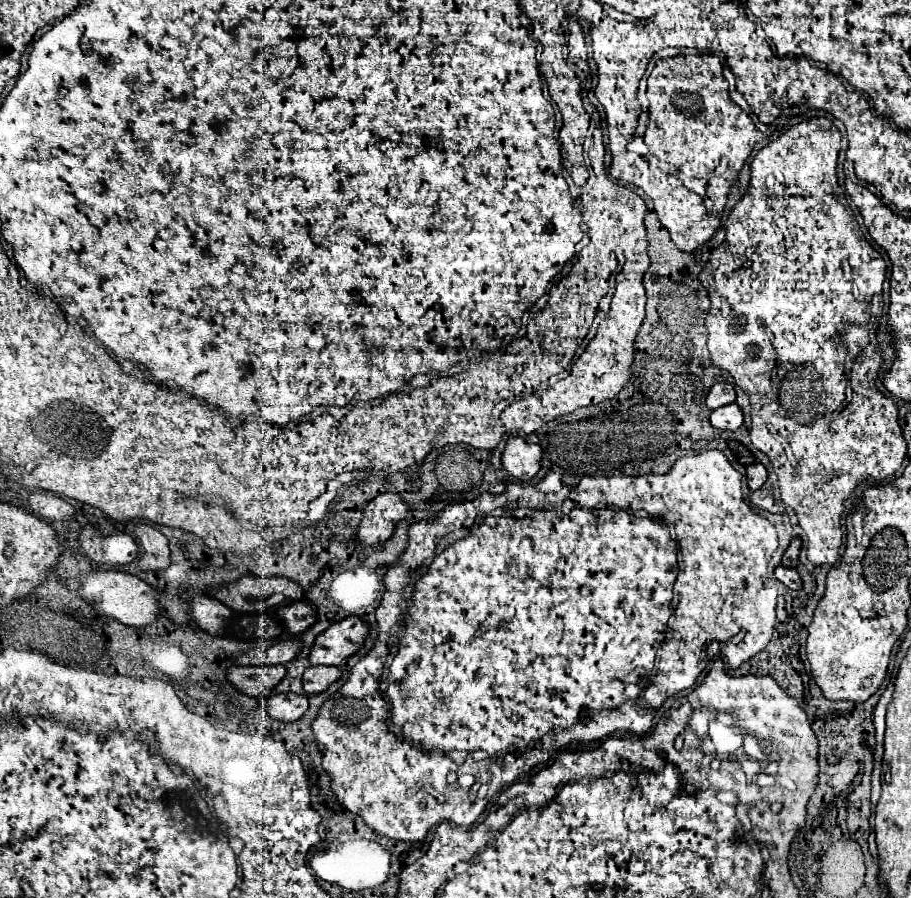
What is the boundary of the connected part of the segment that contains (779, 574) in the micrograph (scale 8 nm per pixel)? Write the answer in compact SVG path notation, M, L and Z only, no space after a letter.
M779 565L779 567L775 569L775 577L777 577L785 587L789 587L789 589L793 589L793 591L801 589L801 585L803 585L797 569L789 569L789 567Z

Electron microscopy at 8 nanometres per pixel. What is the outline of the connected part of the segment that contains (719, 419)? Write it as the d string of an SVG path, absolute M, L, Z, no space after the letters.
M733 403L727 407L719 407L711 413L711 425L715 429L727 429L727 431L735 431L743 425L743 411Z

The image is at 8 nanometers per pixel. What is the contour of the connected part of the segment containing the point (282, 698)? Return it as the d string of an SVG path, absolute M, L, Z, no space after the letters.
M283 693L283 695L271 695L267 701L271 717L279 721L297 721L305 715L309 707L307 695L297 695L297 693Z

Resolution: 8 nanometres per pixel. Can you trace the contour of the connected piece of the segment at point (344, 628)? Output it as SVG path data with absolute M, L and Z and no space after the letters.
M361 617L333 623L325 633L317 637L309 661L311 665L341 665L363 647L367 635L369 625Z

